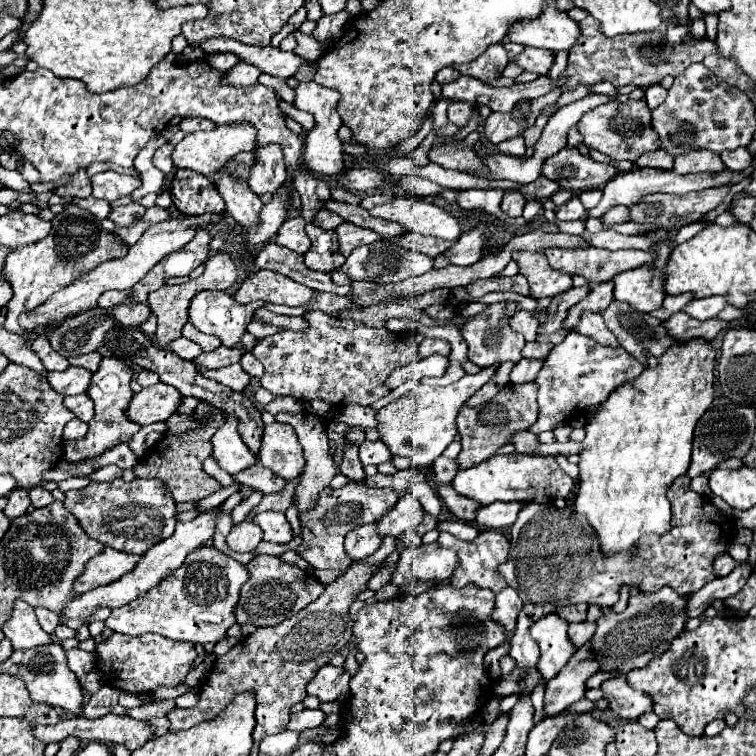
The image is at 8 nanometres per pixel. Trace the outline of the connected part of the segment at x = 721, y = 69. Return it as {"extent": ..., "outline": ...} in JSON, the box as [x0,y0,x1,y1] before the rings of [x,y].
{"extent":[559,15,749,89],"outline":[[[587,15],[581,23],[581,37],[577,45],[569,51],[569,63],[567,69],[561,73],[559,87],[573,89],[575,85],[595,85],[599,81],[611,81],[615,87],[623,85],[651,85],[659,83],[663,77],[673,75],[677,77],[683,73],[691,63],[703,63],[709,71],[713,71],[721,81],[729,85],[737,85],[739,81],[749,81],[743,71],[735,65],[735,61],[723,59],[717,51],[717,45],[713,41],[705,39],[693,39],[689,35],[689,27],[677,25],[675,21],[667,23],[667,33],[665,39],[659,37],[659,33],[635,33],[635,35],[623,35],[623,37],[603,37],[601,25],[595,17]]]}

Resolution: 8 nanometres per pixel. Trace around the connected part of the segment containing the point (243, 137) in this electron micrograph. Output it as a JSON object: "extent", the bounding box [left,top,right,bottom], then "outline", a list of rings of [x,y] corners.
{"extent":[173,123,255,175],"outline":[[[233,123],[233,125],[221,125],[213,131],[195,131],[183,137],[173,149],[173,165],[177,169],[191,169],[201,175],[217,173],[223,163],[231,157],[235,157],[239,151],[251,151],[255,149],[255,129],[249,123]]]}

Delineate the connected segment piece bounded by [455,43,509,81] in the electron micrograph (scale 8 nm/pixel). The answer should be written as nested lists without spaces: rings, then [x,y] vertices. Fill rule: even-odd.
[[[491,45],[487,49],[487,53],[483,53],[481,57],[477,57],[475,61],[467,63],[467,65],[455,65],[455,69],[461,75],[471,75],[479,81],[493,81],[501,75],[501,71],[507,67],[507,51],[503,49],[503,45]]]

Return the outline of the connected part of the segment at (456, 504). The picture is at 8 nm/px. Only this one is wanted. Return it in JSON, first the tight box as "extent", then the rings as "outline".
{"extent":[435,481,479,523],"outline":[[[435,481],[435,487],[437,487],[439,497],[447,503],[449,511],[451,511],[455,517],[459,517],[461,521],[467,521],[467,523],[471,523],[471,521],[475,519],[475,511],[479,509],[479,503],[477,503],[477,501],[467,499],[467,497],[463,497],[463,495],[455,493],[455,489],[453,489],[451,485],[437,483],[437,481]]]}

